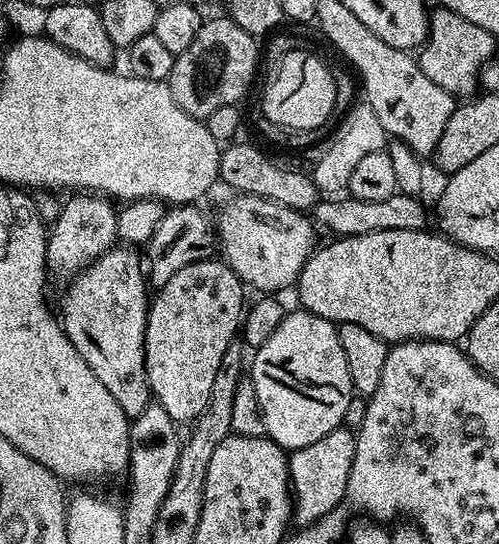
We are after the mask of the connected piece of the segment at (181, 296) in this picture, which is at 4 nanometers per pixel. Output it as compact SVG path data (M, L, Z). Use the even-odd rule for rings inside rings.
M204 260L194 262L158 287L159 294L150 299L145 328L145 368L147 382L151 386L154 401L165 410L176 424L194 423L196 418L209 404L209 392L213 392L213 379L217 377L217 368L241 330L245 313L243 302L244 283L239 281L233 271L222 260Z

